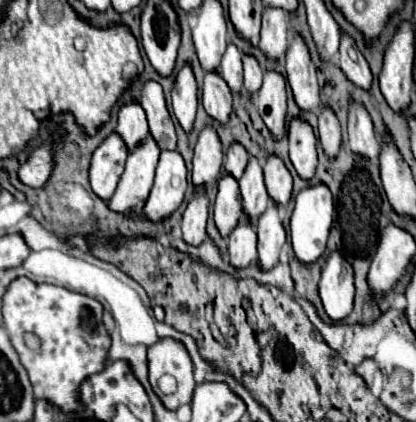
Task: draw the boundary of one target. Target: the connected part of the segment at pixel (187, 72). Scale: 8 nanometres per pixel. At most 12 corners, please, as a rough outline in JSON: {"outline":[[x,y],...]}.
{"outline":[[191,63],[175,75],[173,113],[189,131],[197,111]]}

